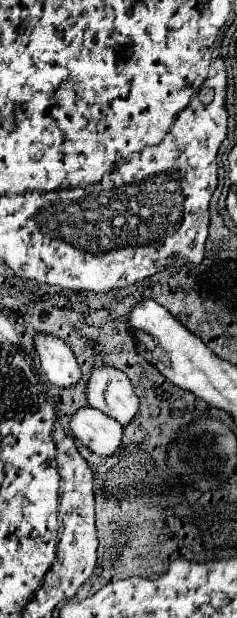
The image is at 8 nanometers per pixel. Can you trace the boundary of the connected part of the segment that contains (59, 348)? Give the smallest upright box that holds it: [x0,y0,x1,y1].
[34,336,82,388]

